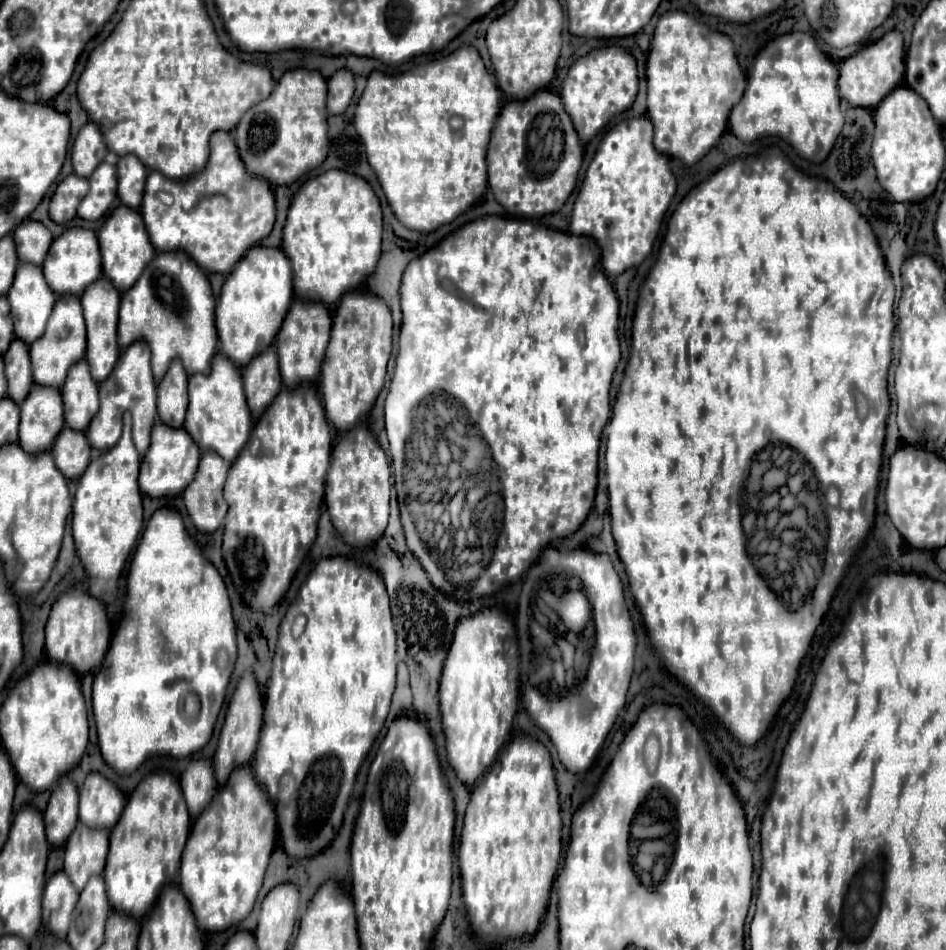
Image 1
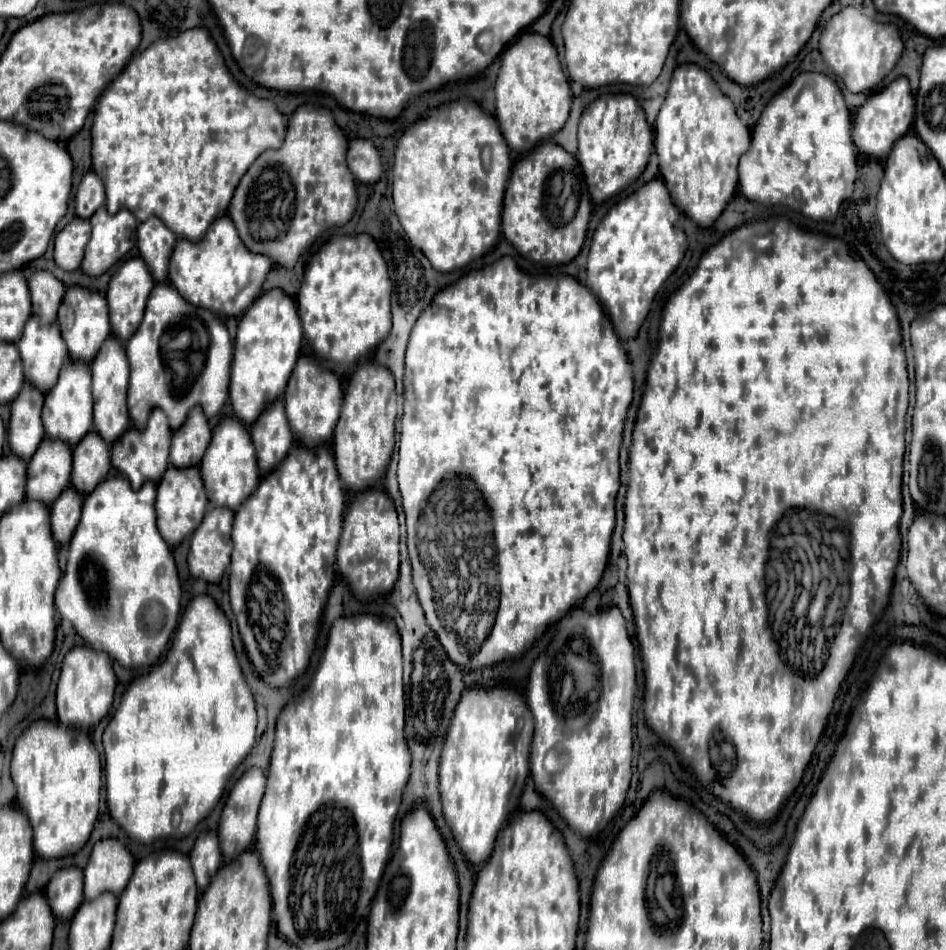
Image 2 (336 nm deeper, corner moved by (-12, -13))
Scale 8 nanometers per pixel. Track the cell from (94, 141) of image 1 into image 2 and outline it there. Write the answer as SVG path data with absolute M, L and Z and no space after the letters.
M89 171L79 183L79 189L75 193L77 215L89 219L103 205L105 205L105 185L101 183L101 177L95 171Z

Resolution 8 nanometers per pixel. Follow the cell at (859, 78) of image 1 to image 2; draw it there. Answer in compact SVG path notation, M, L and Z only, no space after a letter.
M897 77L885 89L871 93L867 97L867 101L855 111L853 141L859 147L859 151L881 161L881 159L887 157L891 145L911 129L913 115L915 115L915 103L913 103L913 93L911 93L911 87L909 87L909 79Z

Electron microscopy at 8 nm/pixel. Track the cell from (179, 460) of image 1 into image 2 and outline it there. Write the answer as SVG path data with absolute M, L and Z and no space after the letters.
M169 467L165 471L161 483L157 483L157 527L163 539L169 545L179 545L185 537L189 537L195 527L201 523L207 511L207 495L201 483L201 471L197 467L185 467L185 471L177 471L177 467Z

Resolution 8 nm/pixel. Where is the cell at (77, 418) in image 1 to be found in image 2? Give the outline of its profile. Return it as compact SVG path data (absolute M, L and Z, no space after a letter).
M97 433L85 435L77 447L73 447L73 487L87 495L111 469L111 447Z

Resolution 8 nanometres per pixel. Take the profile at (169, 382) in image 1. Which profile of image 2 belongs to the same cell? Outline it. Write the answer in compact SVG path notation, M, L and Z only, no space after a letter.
M193 407L193 415L189 415L189 419L185 421L185 427L179 427L173 433L171 455L169 455L171 465L175 465L175 467L197 467L201 463L201 459L203 459L203 453L205 453L205 449L209 445L209 439L211 439L209 421L205 419L205 415L201 415L199 407Z

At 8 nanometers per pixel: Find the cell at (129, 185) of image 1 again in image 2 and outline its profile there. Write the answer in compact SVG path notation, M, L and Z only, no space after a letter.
M155 215L149 217L145 223L139 223L137 227L137 243L139 243L139 253L147 267L151 269L155 281L165 281L167 277L167 261L169 255L175 247L177 235L161 223Z

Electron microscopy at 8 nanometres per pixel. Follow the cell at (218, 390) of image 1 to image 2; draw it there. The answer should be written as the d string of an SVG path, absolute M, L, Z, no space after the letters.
M225 417L217 429L213 431L213 439L209 443L209 451L205 451L205 459L201 461L201 475L205 481L205 491L211 507L229 507L237 509L257 487L259 483L259 467L255 457L255 447L249 431L243 423L237 423L235 417Z

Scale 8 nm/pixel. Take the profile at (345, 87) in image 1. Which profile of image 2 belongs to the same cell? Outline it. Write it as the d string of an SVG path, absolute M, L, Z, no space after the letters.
M351 139L347 149L347 163L355 179L361 183L375 183L381 177L381 157L371 139Z

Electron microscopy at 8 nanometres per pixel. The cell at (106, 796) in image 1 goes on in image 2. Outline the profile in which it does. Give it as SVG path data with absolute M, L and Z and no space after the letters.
M107 837L97 841L85 867L85 899L95 899L105 891L121 895L129 883L133 865L133 855L119 839Z

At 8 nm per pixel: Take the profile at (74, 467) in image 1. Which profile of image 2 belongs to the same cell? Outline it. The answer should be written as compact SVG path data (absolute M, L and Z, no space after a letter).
M67 487L61 493L61 499L53 503L51 507L51 529L57 543L69 543L73 537L73 531L77 529L77 523L81 519L81 507L83 499L73 491L73 487Z

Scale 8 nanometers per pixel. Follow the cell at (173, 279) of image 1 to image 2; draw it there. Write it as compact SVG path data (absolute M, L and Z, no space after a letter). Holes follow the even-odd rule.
M157 283L147 301L145 317L139 329L135 331L135 335L129 339L125 349L131 367L127 407L129 407L131 421L137 429L145 427L145 419L155 407L165 411L173 431L185 423L187 413L195 405L203 409L207 419L219 415L223 403L229 397L229 367L233 357L233 345L225 323L217 319L217 315L209 315L209 311L201 311L201 307L193 307L191 303L185 303L185 299L181 299L181 295L177 295L177 291L169 287L169 283ZM191 357L197 357L197 363L191 363Z

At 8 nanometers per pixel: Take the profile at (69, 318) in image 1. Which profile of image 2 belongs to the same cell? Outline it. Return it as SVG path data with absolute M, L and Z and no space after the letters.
M69 357L65 359L65 367L61 367L57 383L45 393L43 427L49 439L61 439L71 447L75 447L93 429L93 397L89 367L81 367L81 363L69 363Z

